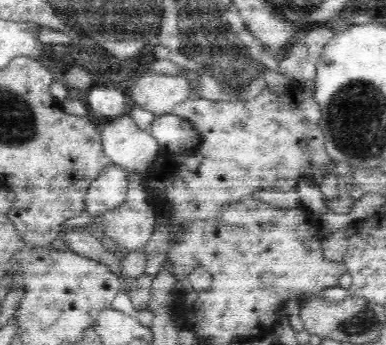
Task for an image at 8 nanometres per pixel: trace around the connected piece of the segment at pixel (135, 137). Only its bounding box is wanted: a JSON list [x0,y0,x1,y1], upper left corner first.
[101,115,162,175]

